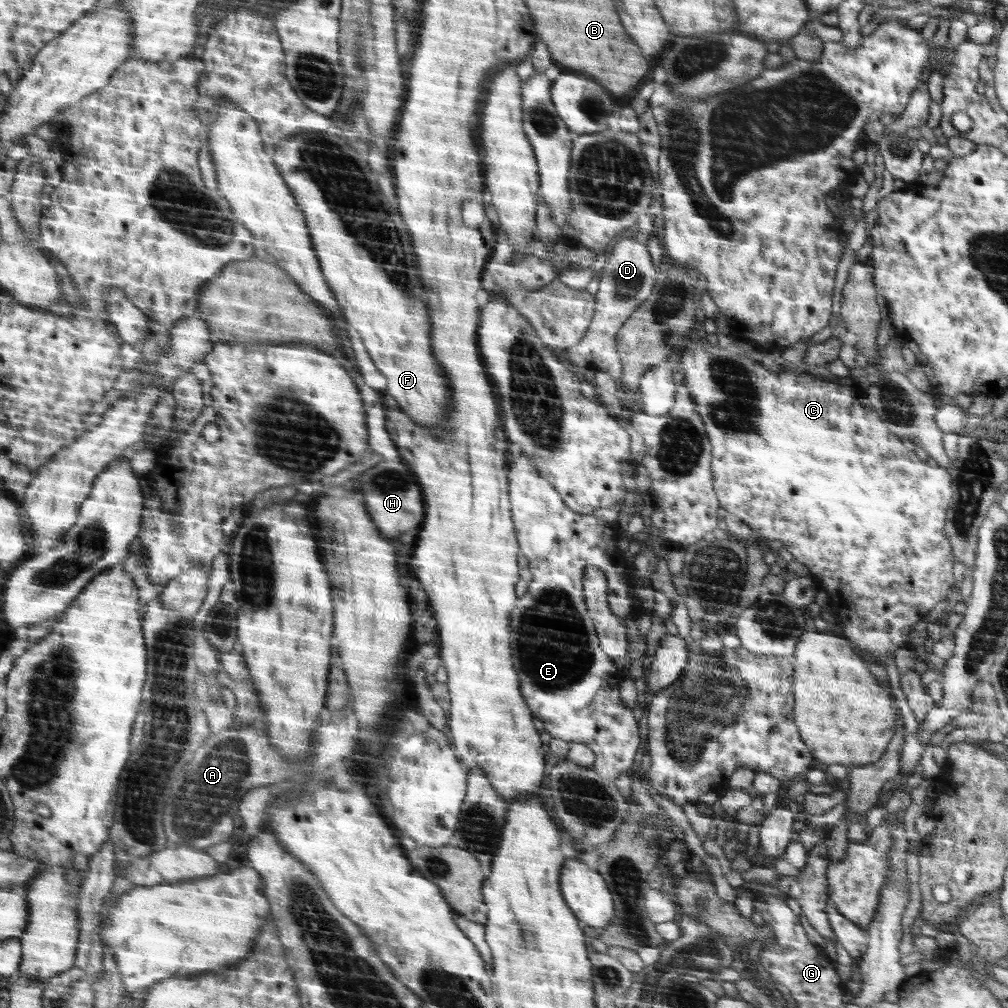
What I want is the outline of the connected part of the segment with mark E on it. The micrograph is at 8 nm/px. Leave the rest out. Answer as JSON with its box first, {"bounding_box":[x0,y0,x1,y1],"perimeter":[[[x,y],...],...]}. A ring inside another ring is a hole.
{"bounding_box":[508,453,644,780],"perimeter":[[[511,453],[508,476],[512,476],[512,512],[516,512],[516,528],[520,528],[520,552],[528,559],[528,568],[534,576],[534,580],[528,583],[528,592],[518,598],[516,609],[510,616],[511,658],[513,668],[518,668],[520,692],[528,708],[541,719],[545,731],[552,738],[585,744],[595,754],[595,764],[591,769],[602,778],[620,780],[624,772],[637,768],[636,756],[640,756],[640,748],[644,748],[644,736],[640,736],[640,720],[636,720],[636,712],[622,703],[618,686],[608,686],[612,675],[617,675],[617,668],[615,660],[600,648],[592,618],[585,606],[582,580],[586,566],[594,566],[604,572],[609,591],[608,605],[622,624],[628,615],[639,618],[643,614],[639,598],[632,600],[632,592],[628,592],[629,572],[634,567],[628,563],[627,555],[619,550],[622,532],[620,512],[624,512],[624,505],[628,505],[629,501],[598,507],[588,514],[574,512],[564,504],[559,491],[536,472],[534,464],[524,454],[516,458]],[[602,692],[614,692],[616,702],[592,702],[596,696],[602,698]]]}

